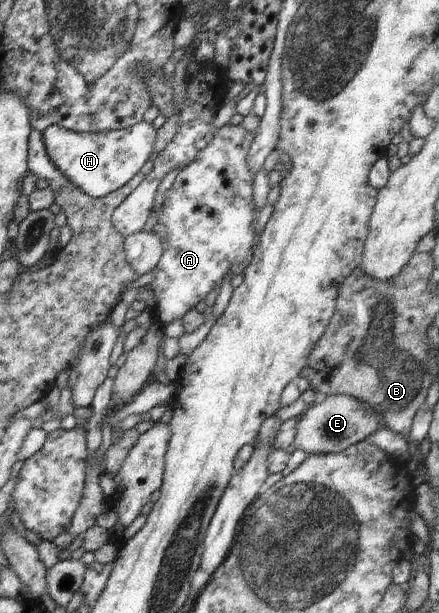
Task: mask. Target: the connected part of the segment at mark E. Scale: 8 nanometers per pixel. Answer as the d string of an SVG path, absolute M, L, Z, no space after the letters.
M327 395L324 401L304 410L294 445L310 455L343 452L383 428L381 413L349 395Z

